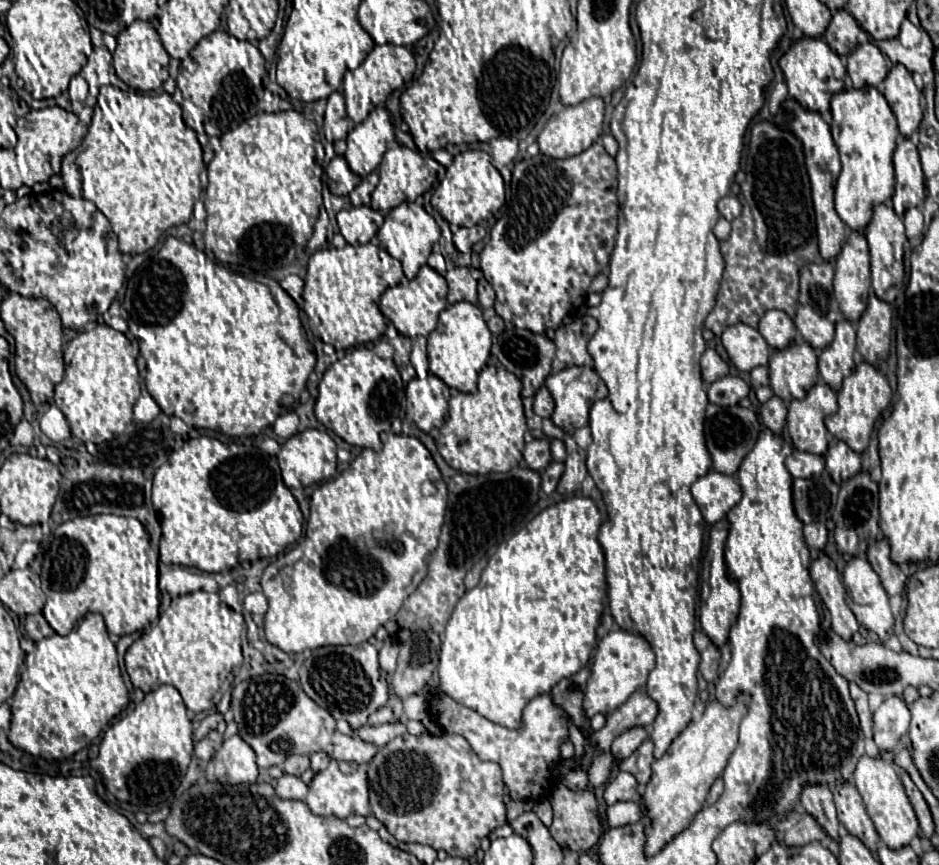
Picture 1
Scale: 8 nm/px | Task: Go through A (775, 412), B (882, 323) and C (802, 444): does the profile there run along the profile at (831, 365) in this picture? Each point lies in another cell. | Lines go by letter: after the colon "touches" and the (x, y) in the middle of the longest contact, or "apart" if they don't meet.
A: apart
B: touches (856, 337)
C: touches (828, 385)

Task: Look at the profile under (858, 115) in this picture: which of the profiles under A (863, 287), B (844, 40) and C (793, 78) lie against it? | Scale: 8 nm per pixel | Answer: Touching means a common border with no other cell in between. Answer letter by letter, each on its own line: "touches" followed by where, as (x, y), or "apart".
A: touches (855, 229)
B: apart
C: touches (831, 96)

